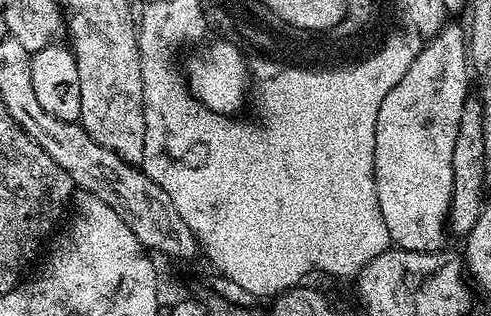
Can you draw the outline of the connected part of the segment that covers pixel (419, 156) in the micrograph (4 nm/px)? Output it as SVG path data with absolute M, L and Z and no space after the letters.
M454 22L447 23L435 36L425 41L424 47L418 51L418 57L408 66L408 74L388 90L388 98L380 102L380 114L376 114L376 150L374 151L374 181L376 182L376 198L380 202L380 214L384 214L384 226L388 226L388 234L393 247L403 248L409 252L441 253L448 237L448 221L450 203L452 202L452 150L456 147L456 138L460 130L460 114L464 110L468 97L472 92L472 72L468 67L468 32Z

